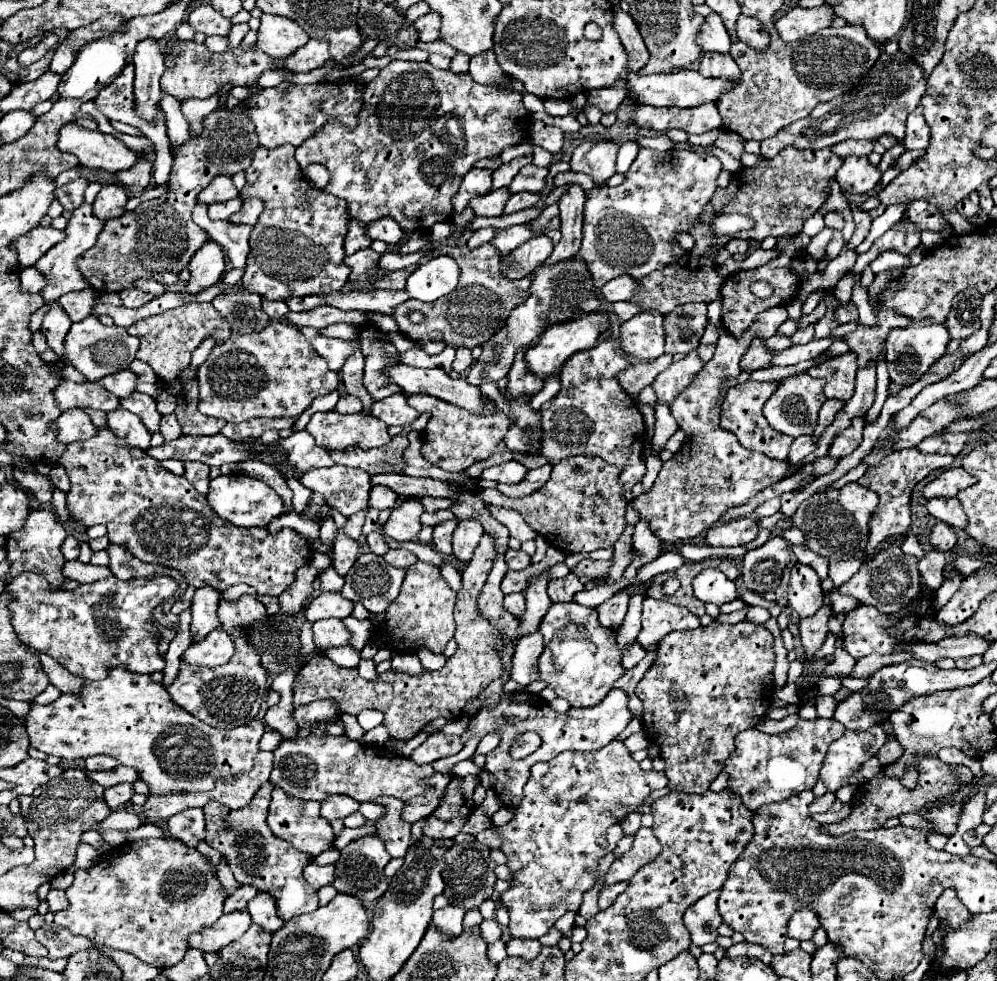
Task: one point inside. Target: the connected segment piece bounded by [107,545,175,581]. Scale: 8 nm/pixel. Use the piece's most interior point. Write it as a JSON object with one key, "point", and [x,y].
{"point":[125,566]}

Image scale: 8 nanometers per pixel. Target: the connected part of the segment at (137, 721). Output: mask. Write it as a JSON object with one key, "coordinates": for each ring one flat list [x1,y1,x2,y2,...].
{"coordinates":[[123,665,113,667,109,675,97,683,87,683,77,695,61,695,49,705,31,703,31,711,25,717,25,727,31,739,31,747,55,755,59,759,81,759,91,755,111,755,119,765,133,767,139,771,141,781,149,785,151,795,171,793,197,793,211,791,217,779,235,779,237,775,253,767,253,757,259,751,259,739,265,733,265,725,257,719,245,723,245,727,213,729,207,723,193,719,187,711,181,711,161,683,155,683,151,675,131,673]]}

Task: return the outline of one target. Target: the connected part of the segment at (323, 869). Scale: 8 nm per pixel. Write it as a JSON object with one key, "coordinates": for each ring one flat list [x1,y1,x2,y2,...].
{"coordinates":[[309,863,303,869,303,877,305,881,313,887,313,889,321,889,325,885,333,883,333,865,317,865,317,863]]}

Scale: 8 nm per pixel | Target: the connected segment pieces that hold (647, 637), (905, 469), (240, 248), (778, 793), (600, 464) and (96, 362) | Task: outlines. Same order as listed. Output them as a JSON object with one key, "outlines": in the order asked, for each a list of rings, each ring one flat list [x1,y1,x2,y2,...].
{"outlines":[[[645,597,643,601,643,615,641,615,643,627,637,635,637,641,647,649,647,651,657,651,661,639,671,633,671,631,687,631,687,629,697,629,699,617,689,613,685,607,671,605,667,601,655,601]],[[915,447,905,449,905,451,893,451,891,455,887,455,883,459,883,463,879,467,869,467,867,473,857,481,863,487,875,491,879,495,879,505,877,511,873,511,871,519,869,519,869,539,867,539,867,547,865,547,865,559,871,559,875,547,891,537,891,535,901,535,907,531,909,523,911,523,911,509,909,509,909,495,913,491,913,487,925,479,929,473,949,467,953,463,953,455,925,455,921,451,915,451]],[[195,205,193,221,201,229,205,229,209,239,213,239,223,247,233,267,237,269,245,267,247,253,249,253,249,233,253,229,251,225,231,223,231,221,211,221,207,217,207,205]],[[821,717,813,721,799,719,791,731,779,735,767,735,759,729,741,731,741,735,737,735,735,751,723,767,723,773,729,777,729,789,741,797,745,807,757,807,757,811,763,805,783,801,805,789,813,789,829,745,843,733,843,723]],[[581,455,557,463,545,487,541,487,541,491,535,491,535,495,509,499,497,488,480,488,478,494,487,505,519,511,527,525,543,535,549,545,559,547,565,553,589,553,595,549,613,547,613,543,623,535,627,527,627,501,623,497,623,487,617,477,619,469,605,463,601,457]],[[89,315,81,323,73,323,65,337,65,359,81,371,89,381,99,381,105,375,129,369,139,349,139,339,129,335,123,327,103,327,95,315]]]}

